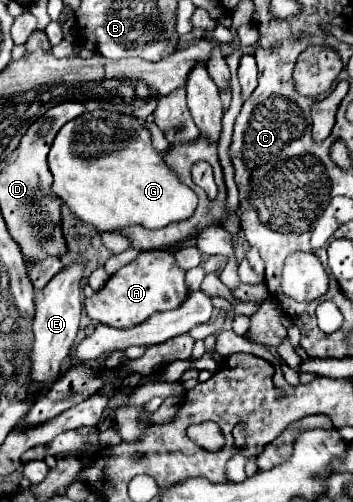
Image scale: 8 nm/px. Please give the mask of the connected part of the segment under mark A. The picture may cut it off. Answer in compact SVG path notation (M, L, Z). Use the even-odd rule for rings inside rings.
M145 251L135 261L131 261L115 275L111 275L101 291L87 297L85 311L93 321L117 329L127 329L143 323L157 311L169 311L179 307L187 297L187 293L189 291L185 285L185 271L179 269L173 253Z

